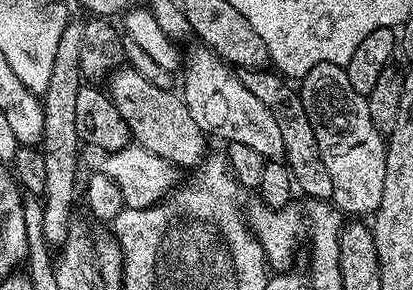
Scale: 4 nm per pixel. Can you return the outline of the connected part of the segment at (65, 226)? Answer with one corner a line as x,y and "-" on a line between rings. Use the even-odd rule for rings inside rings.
71,19
59,39
59,47
55,50
55,63
51,67
51,83
47,83
47,91
43,95
45,119
43,134
43,152
47,163
47,187
43,194
43,235
50,246
60,247
69,238
71,228
71,203
73,188
77,185
77,165
79,169
79,142
75,131
75,98
79,95
83,84
81,68
79,67
79,43
83,40
85,21

